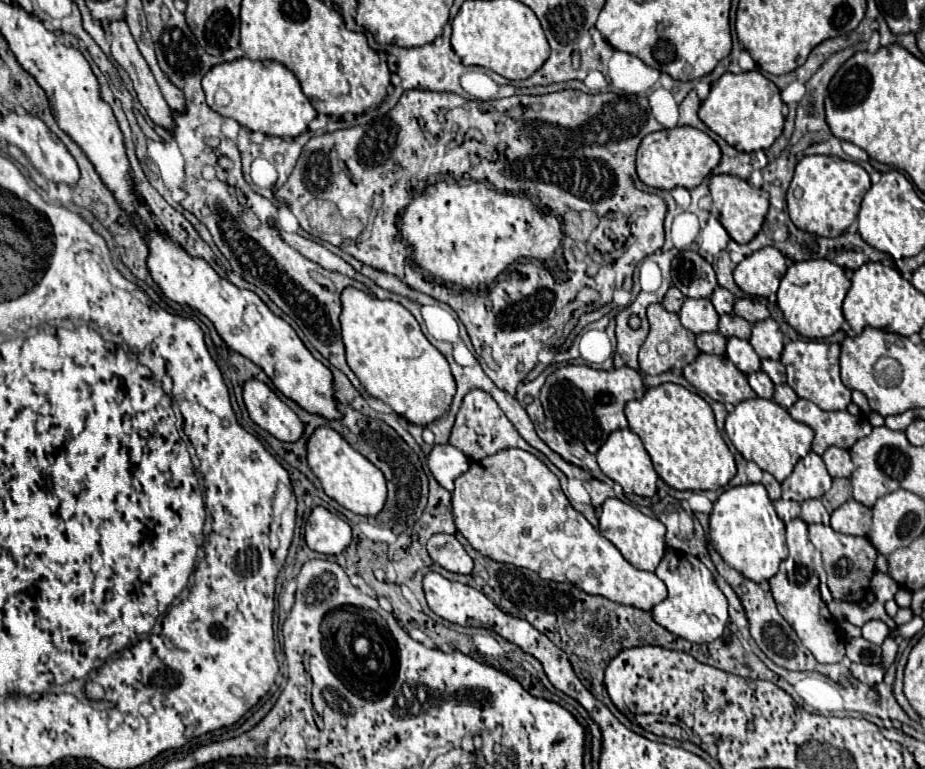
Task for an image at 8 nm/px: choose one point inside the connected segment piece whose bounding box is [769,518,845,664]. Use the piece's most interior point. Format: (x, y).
(795, 587)

